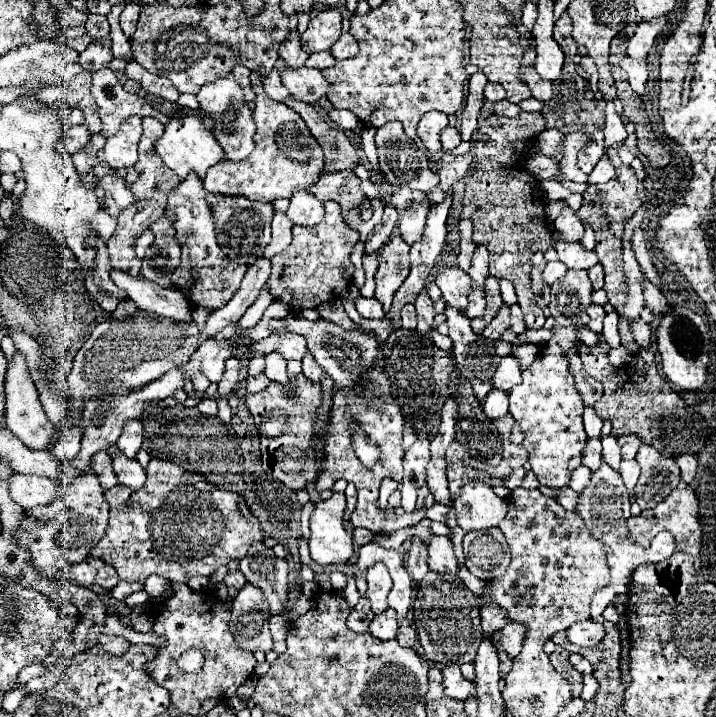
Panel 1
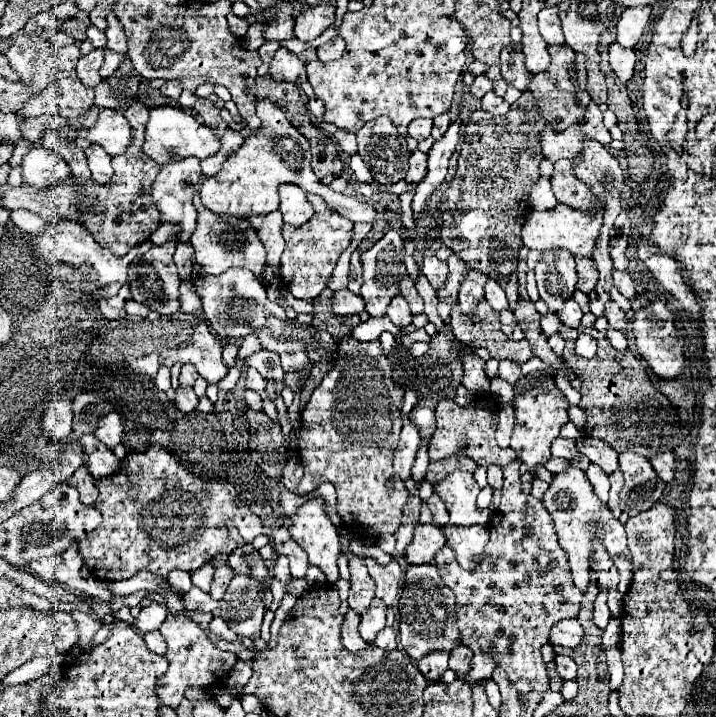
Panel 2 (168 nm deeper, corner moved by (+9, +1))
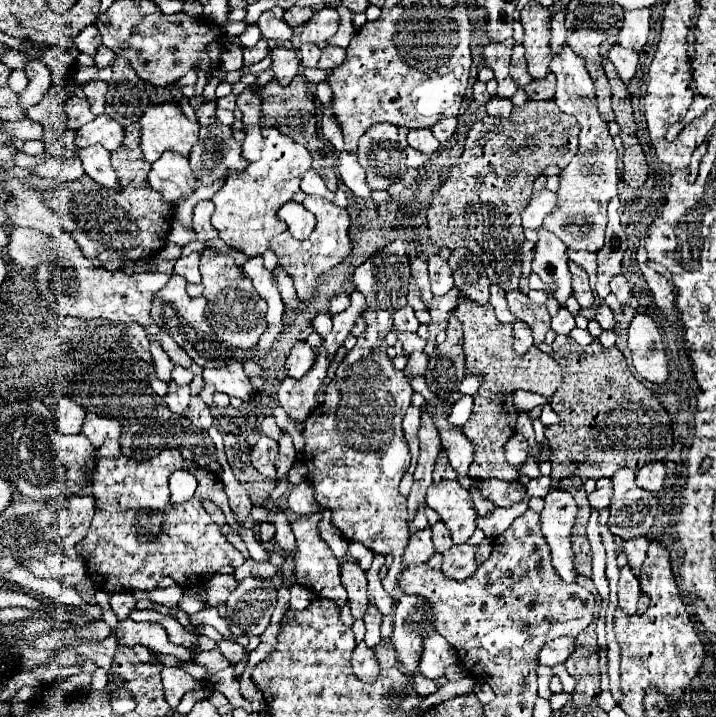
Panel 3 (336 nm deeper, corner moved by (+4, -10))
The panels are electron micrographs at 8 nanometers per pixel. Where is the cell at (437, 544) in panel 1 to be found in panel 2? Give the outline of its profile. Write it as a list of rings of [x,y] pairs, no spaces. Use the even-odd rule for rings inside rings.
[[[417,525],[413,543],[407,547],[407,563],[411,565],[423,565],[423,563],[433,563],[435,555],[441,551],[445,545],[445,535],[441,533],[439,527],[435,525]]]

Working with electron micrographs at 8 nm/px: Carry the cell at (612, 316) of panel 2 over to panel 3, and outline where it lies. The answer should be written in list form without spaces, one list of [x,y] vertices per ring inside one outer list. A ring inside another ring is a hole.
[[[600,300],[600,306],[598,306],[598,310],[596,310],[596,320],[598,320],[598,324],[600,324],[604,330],[614,330],[616,320],[614,320],[614,314],[612,314],[612,310],[606,306],[604,300]]]

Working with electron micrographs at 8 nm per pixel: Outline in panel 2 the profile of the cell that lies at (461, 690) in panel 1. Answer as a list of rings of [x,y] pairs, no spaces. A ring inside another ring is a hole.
[[[429,653],[417,663],[417,667],[419,671],[425,673],[429,681],[441,681],[441,675],[449,669],[447,661],[449,661],[449,653]]]

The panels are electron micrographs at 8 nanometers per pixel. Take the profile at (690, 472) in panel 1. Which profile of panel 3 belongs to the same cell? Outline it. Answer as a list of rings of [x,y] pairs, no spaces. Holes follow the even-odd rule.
[[[650,462],[650,464],[642,466],[640,470],[636,470],[636,484],[640,484],[640,488],[644,488],[648,492],[658,492],[664,486],[664,476],[666,476],[664,464]]]

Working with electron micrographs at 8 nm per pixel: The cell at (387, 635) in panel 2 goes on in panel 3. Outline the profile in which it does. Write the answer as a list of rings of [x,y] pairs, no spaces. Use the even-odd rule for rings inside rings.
[[[382,638],[378,646],[374,646],[374,656],[380,662],[380,668],[392,668],[396,666],[396,650],[392,648],[390,638]]]

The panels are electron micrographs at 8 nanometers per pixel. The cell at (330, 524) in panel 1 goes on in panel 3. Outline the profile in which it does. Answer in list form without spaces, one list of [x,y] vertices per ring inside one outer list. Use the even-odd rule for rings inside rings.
[[[314,512],[314,514],[298,516],[298,518],[292,520],[292,530],[296,534],[296,544],[298,544],[296,582],[300,586],[306,586],[308,590],[314,590],[320,598],[334,600],[338,604],[338,608],[342,608],[346,604],[346,592],[340,584],[340,564],[338,564],[334,552],[328,548],[328,544],[320,538],[320,530],[318,530],[320,518],[322,518],[322,514]]]

